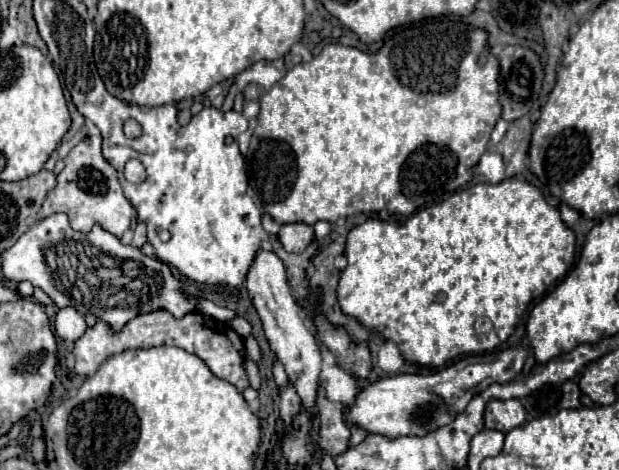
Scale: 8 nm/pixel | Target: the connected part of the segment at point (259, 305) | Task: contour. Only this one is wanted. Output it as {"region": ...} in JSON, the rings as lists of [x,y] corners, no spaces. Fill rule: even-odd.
{"region":[[[260,248],[252,260],[252,266],[248,268],[246,288],[248,288],[250,300],[254,302],[258,314],[260,314],[260,320],[264,324],[264,334],[270,342],[270,348],[276,352],[278,360],[284,364],[286,374],[292,380],[292,384],[296,384],[296,390],[298,390],[298,396],[302,398],[304,408],[314,412],[314,426],[316,426],[318,416],[316,416],[314,400],[316,400],[316,390],[318,390],[318,380],[320,380],[322,356],[320,356],[320,348],[318,348],[314,334],[304,326],[304,320],[300,316],[302,310],[290,292],[282,260],[274,252]]]}

